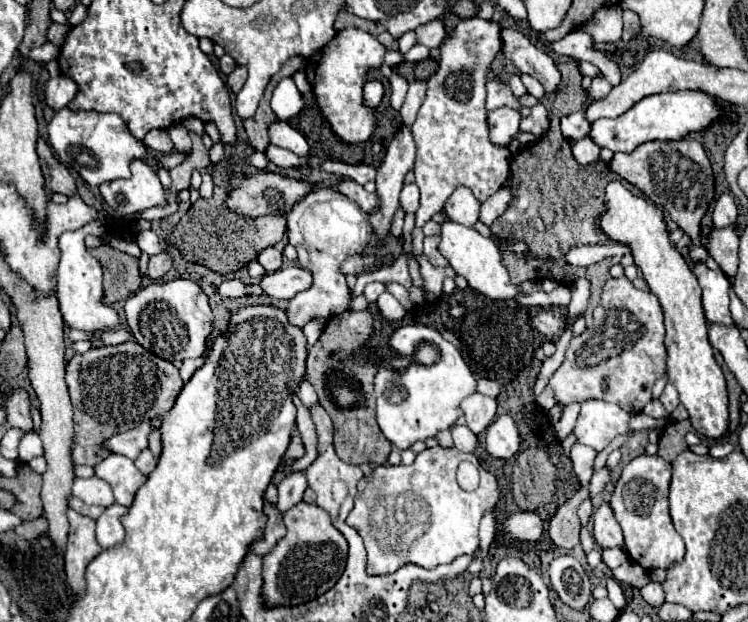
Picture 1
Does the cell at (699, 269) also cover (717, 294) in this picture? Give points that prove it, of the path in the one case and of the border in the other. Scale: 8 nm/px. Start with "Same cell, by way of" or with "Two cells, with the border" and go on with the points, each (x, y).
Same cell, by way of (709, 281)

